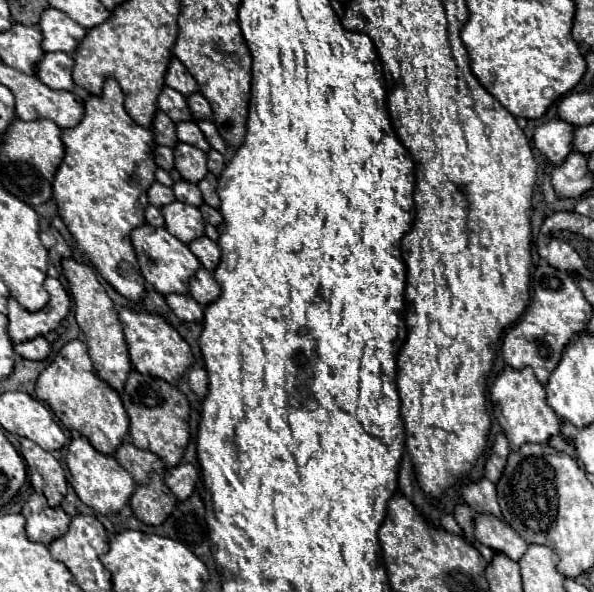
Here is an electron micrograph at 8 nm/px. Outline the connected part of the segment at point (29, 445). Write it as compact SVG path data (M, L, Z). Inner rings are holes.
M19 439L19 443L33 489L45 493L51 507L59 507L67 493L67 479L61 463L49 451L41 449L29 439Z

